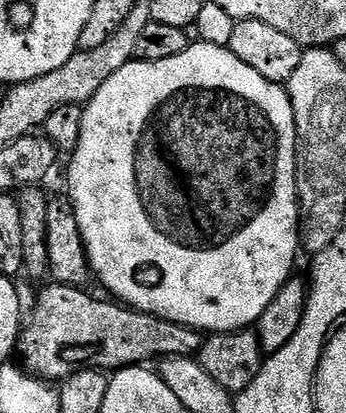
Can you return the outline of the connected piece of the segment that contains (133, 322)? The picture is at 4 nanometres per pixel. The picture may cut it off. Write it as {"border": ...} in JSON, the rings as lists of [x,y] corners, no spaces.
{"border":[[[49,284],[38,296],[33,311],[30,314],[28,311],[21,328],[19,362],[33,377],[57,384],[77,370],[100,368],[106,372],[116,372],[126,366],[145,366],[163,358],[188,358],[201,351],[202,331],[166,318],[157,318],[154,314],[145,314],[142,310],[134,310],[113,300],[104,302],[101,298],[92,298],[89,292],[79,286]]]}

